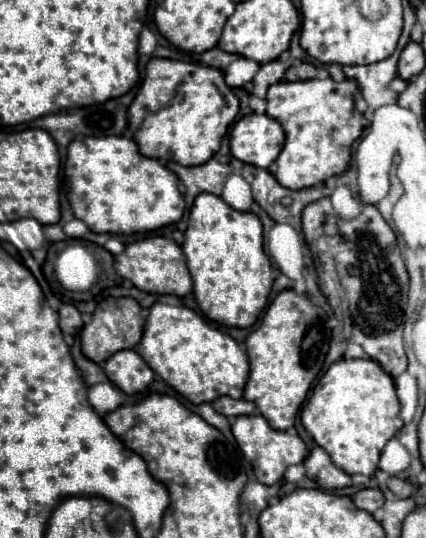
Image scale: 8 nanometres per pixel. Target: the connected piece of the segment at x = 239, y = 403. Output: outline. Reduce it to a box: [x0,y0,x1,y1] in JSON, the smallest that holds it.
[212,395,256,417]

